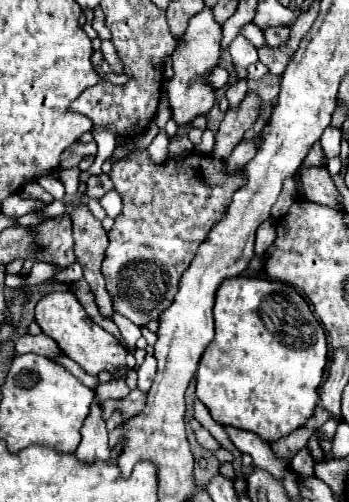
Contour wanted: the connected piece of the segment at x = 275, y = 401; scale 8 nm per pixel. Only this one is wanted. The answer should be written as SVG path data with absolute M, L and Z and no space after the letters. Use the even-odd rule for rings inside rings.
M236 276L224 280L214 304L216 336L196 374L196 396L222 426L258 434L272 444L304 428L318 404L328 342L304 298L288 284Z

